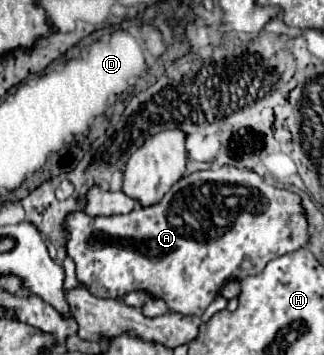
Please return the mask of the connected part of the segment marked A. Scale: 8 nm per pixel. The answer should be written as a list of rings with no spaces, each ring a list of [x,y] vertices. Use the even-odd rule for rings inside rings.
[[[223,165],[181,177],[159,203],[137,207],[127,215],[89,217],[75,211],[65,217],[67,257],[75,263],[77,281],[97,297],[121,299],[129,291],[147,291],[167,303],[171,311],[201,317],[229,279],[259,273],[271,259],[307,245],[307,219],[297,193],[267,183],[251,169]]]

